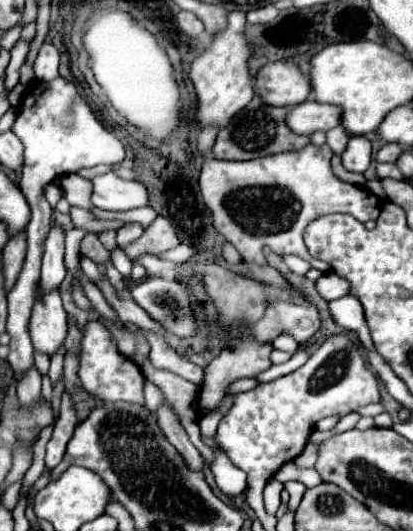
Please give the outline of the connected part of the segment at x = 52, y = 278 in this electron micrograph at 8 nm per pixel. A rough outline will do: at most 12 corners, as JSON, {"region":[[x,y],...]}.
{"region":[[53,226],[43,252],[41,288],[59,288],[65,228]]}

